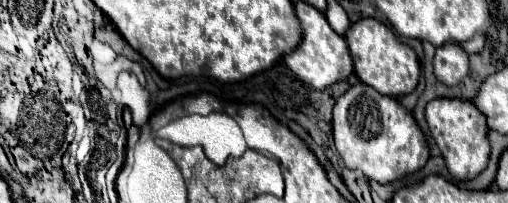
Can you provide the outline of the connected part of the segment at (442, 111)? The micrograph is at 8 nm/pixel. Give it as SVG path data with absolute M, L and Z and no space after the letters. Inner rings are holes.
M435 99L435 101L427 103L425 117L427 117L427 123L429 123L431 137L437 143L449 173L455 179L473 179L473 177L477 177L489 161L485 115L471 101Z

